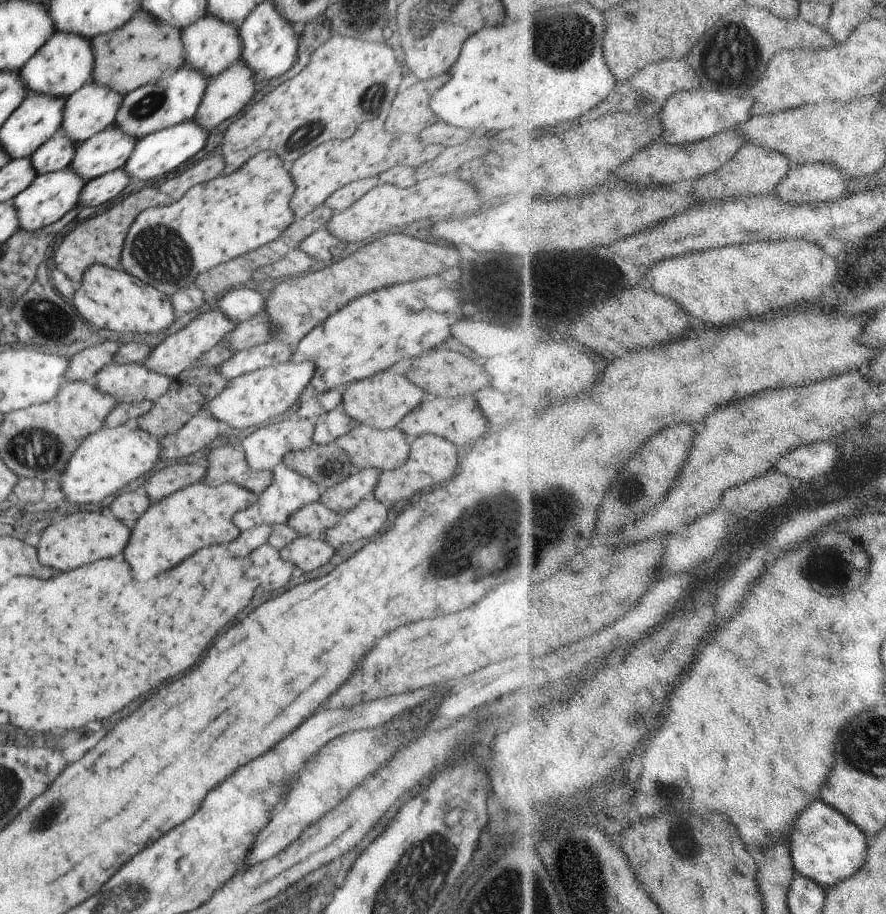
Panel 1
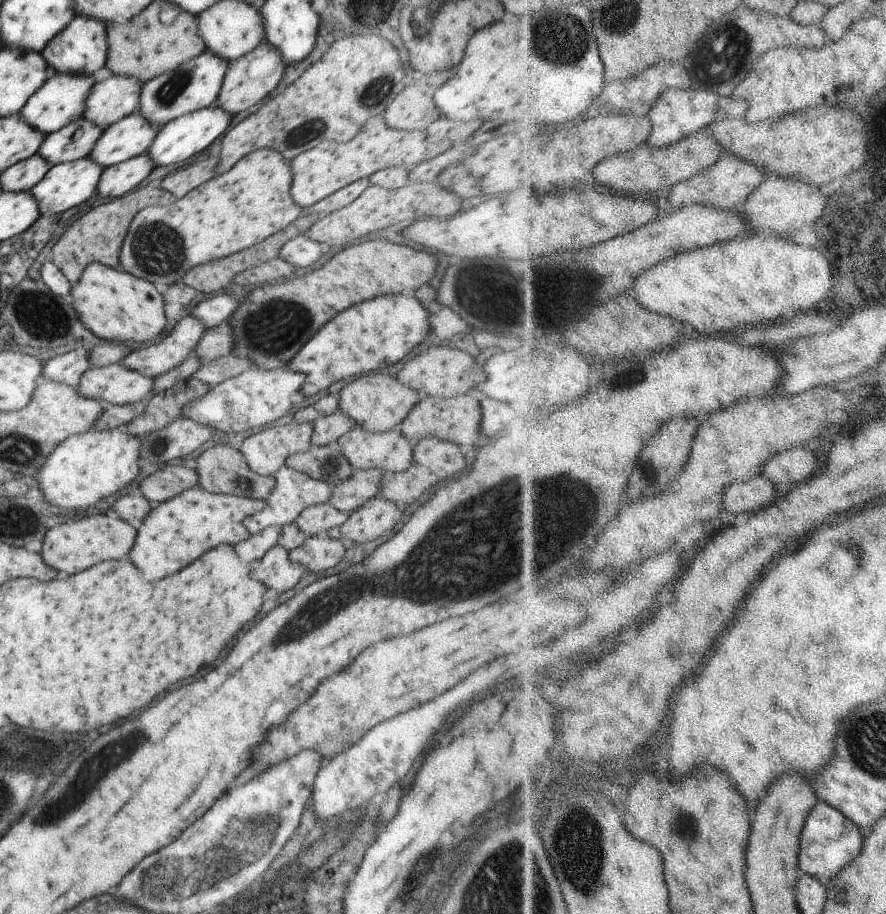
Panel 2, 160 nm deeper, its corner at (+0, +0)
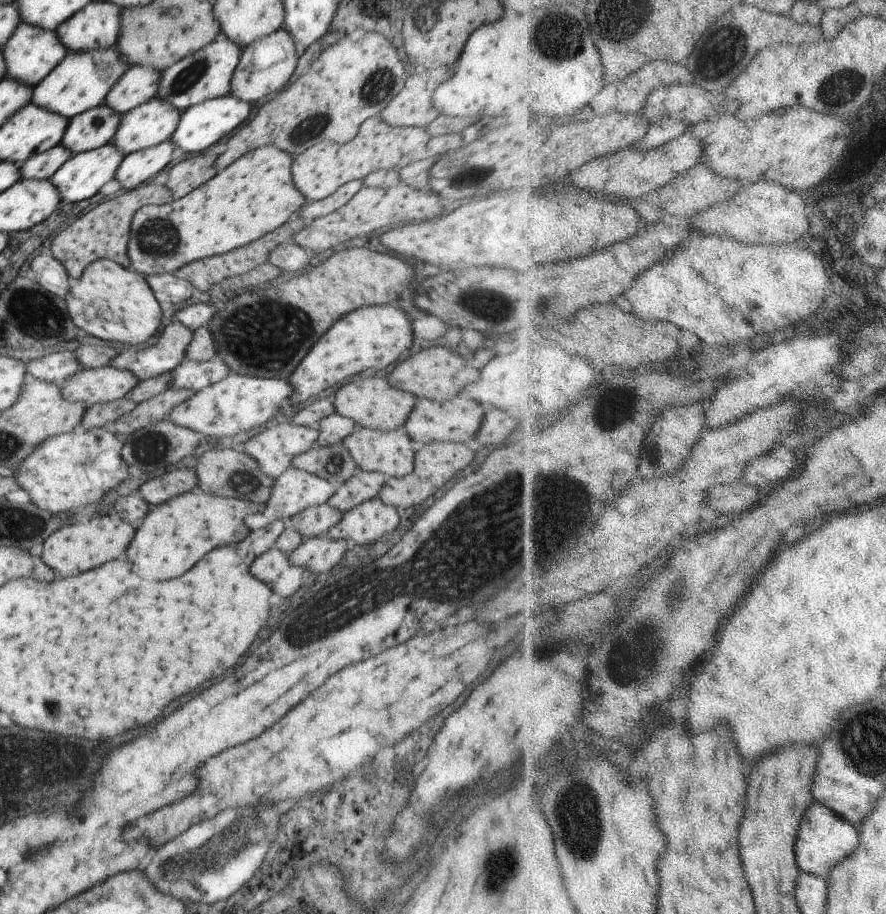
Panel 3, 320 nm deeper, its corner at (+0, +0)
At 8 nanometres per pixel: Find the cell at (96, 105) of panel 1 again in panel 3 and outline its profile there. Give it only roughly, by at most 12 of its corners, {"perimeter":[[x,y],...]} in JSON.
{"perimeter":[[132,66],[107,94],[121,115],[157,96],[163,71]]}

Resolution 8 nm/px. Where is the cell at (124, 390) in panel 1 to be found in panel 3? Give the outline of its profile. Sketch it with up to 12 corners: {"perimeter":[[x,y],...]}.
{"perimeter":[[82,369],[61,382],[68,402],[88,408],[126,397],[128,369]]}

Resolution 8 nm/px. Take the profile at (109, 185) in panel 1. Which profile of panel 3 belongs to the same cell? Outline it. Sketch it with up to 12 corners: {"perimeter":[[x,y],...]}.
{"perimeter":[[171,139],[127,154],[115,178],[127,191],[172,160]]}

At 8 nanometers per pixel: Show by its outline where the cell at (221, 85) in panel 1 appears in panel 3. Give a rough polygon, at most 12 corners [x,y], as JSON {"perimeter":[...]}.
{"perimeter":[[284,28],[242,50],[231,93],[282,91],[301,50]]}

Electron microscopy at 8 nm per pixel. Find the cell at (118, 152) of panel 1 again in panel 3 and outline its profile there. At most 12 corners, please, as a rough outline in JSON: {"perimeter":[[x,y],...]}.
{"perimeter":[[160,97],[122,115],[124,154],[168,140],[181,110]]}

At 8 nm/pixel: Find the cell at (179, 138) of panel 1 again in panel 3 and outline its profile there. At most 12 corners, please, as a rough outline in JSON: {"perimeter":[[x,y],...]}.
{"perimeter":[[231,92],[182,112],[170,139],[202,153],[244,124],[253,103]]}

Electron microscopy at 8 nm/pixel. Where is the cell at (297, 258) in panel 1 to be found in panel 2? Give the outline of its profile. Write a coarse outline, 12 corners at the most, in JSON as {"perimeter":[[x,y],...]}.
{"perimeter":[[276,257],[244,269],[232,282],[251,288],[297,268]]}

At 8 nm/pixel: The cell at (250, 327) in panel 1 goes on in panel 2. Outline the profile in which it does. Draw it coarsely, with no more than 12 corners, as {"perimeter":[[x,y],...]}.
{"perimeter":[[229,322],[206,329],[192,351],[202,364],[230,355]]}

